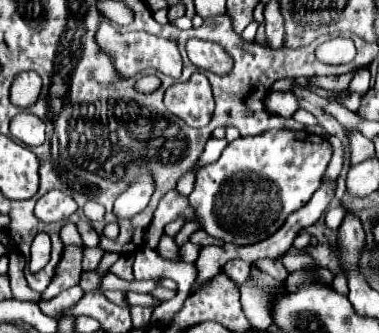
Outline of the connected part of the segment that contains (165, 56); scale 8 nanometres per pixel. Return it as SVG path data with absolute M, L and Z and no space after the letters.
M104 21L98 29L98 45L102 45L102 49L106 49L106 53L112 53L116 69L122 75L136 75L144 69L156 69L164 75L172 75L172 77L180 77L182 71L182 57L178 53L178 47L174 41L166 41L166 39L158 39L154 35L148 33L118 33L110 21Z

